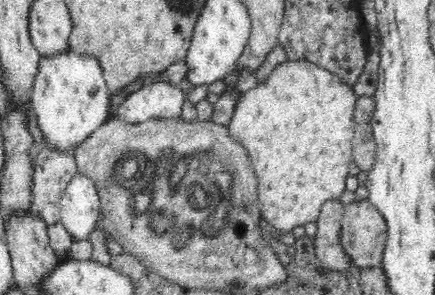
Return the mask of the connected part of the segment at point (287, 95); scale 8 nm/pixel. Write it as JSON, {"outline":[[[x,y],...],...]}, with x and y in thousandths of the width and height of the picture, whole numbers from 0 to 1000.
{"outline":[[[669,193],[637,220],[586,295],[543,325],[536,390],[520,431],[526,458],[563,502],[582,556],[600,729],[637,776],[667,783],[678,766],[726,749],[743,688],[789,658],[809,542],[809,481],[821,471],[818,336],[809,292],[775,251],[717,207]]]}

